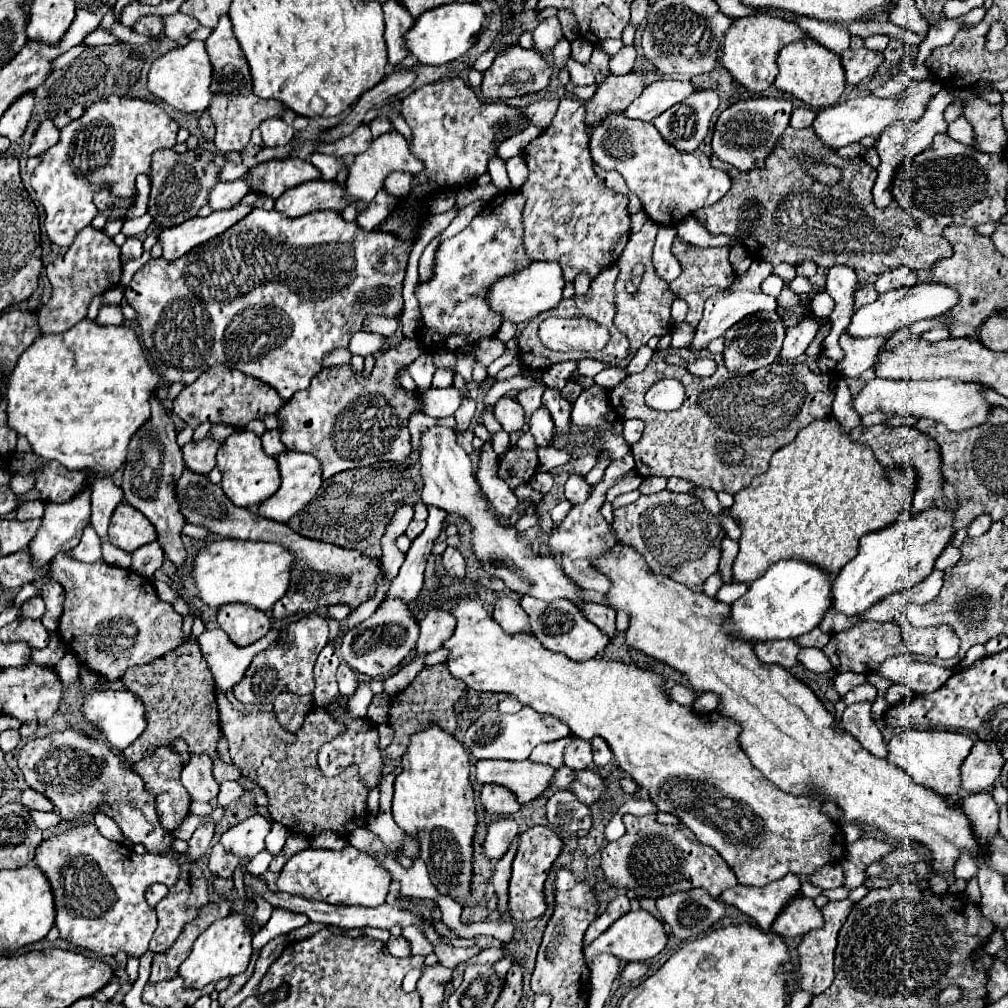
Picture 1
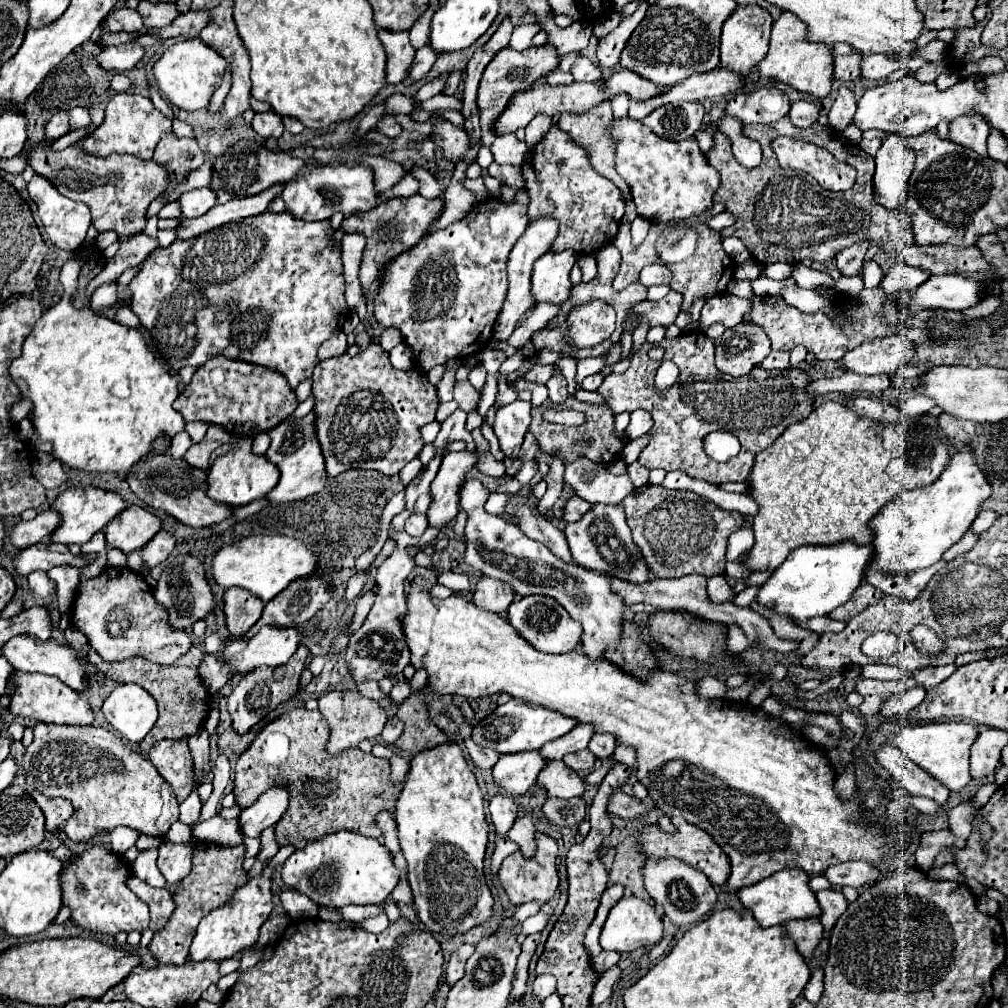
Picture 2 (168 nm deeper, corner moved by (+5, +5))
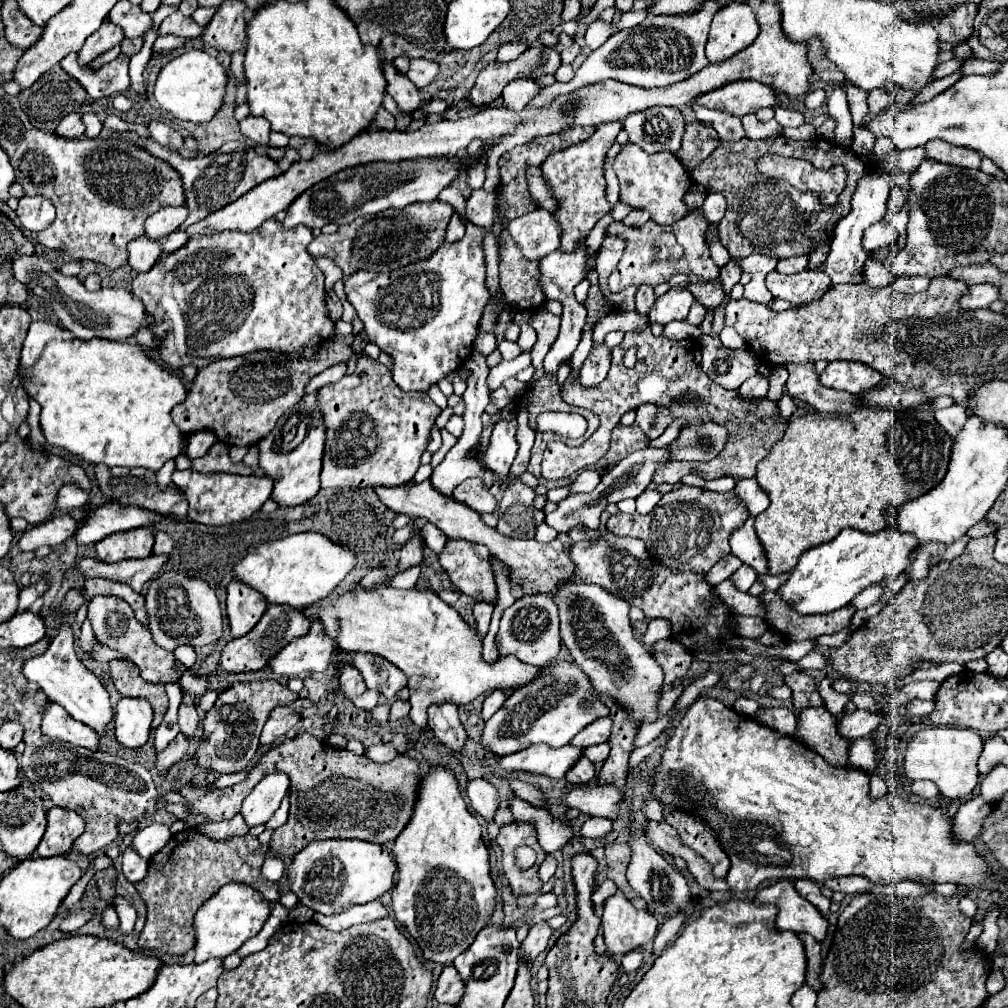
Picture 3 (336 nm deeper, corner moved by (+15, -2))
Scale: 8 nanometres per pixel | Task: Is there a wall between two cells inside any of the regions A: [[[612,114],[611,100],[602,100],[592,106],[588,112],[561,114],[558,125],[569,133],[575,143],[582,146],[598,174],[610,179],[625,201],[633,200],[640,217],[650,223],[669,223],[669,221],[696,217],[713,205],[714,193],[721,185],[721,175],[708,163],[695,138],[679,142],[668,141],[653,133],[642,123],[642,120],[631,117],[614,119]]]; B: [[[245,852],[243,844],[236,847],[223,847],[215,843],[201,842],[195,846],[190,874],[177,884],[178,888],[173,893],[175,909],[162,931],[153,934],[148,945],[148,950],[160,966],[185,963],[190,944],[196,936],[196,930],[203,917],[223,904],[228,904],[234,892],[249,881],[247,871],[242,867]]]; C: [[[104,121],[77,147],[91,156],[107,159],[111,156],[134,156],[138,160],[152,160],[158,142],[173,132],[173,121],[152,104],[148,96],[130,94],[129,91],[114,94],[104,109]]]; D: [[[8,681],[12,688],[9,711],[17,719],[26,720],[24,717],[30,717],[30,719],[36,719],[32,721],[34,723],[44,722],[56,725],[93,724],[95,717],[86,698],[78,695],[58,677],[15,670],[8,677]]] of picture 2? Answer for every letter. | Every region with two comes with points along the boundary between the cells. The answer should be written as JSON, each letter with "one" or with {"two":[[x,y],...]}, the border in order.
{"A":{"two":[[612,117],[608,123],[607,133],[614,146],[614,167],[627,182],[632,199]]},"B":"one","C":"one","D":"one"}

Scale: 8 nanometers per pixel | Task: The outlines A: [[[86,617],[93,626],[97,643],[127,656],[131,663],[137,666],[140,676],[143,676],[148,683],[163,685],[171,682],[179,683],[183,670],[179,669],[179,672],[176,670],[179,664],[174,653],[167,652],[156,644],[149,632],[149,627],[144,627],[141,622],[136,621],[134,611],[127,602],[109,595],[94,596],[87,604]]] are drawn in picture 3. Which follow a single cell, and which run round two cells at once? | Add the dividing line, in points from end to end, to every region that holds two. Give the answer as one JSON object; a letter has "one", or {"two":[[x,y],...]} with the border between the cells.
{"A":"one"}

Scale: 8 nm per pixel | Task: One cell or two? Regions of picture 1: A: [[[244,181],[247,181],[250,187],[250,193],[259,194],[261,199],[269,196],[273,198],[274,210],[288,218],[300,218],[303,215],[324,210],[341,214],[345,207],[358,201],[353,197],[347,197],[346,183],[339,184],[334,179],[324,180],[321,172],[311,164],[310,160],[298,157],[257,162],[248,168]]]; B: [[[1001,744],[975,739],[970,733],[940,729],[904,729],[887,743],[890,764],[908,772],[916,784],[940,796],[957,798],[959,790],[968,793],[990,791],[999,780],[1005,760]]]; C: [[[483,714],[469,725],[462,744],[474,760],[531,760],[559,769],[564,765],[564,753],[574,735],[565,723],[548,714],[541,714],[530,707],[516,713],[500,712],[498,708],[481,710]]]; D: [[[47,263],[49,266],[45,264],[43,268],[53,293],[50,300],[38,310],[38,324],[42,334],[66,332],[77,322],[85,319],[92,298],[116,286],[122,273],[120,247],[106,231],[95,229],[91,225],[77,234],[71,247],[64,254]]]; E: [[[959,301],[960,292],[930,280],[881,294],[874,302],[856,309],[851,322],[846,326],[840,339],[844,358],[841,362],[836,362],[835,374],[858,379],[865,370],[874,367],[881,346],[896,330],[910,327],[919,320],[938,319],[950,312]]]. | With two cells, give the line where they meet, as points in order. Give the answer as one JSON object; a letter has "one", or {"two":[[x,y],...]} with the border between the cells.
{"A":{"two":[[321,177],[302,181],[287,189],[275,200]]},"B":{"two":[[975,739],[960,766],[961,788]]},"C":{"two":[[571,735],[555,739],[552,742],[539,743],[530,752],[529,758]]},"D":"one","E":{"two":[[845,331],[856,337],[878,334],[886,337]]}}

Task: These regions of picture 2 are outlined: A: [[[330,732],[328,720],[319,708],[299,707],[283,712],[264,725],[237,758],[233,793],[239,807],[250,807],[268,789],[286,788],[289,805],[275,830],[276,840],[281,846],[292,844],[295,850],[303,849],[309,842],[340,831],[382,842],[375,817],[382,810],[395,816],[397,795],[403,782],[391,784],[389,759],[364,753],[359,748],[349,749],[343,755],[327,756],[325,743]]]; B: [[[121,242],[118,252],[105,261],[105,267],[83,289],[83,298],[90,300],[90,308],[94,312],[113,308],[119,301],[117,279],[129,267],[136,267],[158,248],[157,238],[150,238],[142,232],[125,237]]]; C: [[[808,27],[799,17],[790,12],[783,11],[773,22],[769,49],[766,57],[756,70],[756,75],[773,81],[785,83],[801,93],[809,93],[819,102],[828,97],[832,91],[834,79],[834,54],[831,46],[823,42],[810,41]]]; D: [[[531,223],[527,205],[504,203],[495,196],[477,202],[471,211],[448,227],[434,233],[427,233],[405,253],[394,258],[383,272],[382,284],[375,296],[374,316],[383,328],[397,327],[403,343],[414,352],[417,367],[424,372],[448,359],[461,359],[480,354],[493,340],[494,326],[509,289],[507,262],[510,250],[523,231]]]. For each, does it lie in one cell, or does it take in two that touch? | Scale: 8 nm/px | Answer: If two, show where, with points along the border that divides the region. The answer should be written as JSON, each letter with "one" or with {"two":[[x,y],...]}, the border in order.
{"A":"one","B":{"two":[[115,283],[102,284],[91,295],[90,299]]},"C":"one","D":"one"}

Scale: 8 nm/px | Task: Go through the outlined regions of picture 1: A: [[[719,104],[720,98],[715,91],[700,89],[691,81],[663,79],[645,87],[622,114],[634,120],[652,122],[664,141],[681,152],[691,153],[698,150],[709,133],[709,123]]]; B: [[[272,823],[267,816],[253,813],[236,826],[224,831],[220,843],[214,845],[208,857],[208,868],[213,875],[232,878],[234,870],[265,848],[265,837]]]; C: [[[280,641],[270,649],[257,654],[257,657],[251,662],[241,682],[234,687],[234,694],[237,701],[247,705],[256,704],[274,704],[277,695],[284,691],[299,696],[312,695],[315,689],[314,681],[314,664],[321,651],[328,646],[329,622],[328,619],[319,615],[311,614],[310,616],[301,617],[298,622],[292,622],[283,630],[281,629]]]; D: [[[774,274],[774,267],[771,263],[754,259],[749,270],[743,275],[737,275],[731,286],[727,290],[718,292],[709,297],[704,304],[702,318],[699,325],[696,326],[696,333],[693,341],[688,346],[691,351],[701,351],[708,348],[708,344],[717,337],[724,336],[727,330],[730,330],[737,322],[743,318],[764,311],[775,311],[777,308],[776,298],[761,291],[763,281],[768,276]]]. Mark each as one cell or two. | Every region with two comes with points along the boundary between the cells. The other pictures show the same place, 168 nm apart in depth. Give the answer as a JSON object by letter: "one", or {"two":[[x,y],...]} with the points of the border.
{"A":{"two":[[699,89],[674,103],[651,121]]},"B":{"two":[[219,844],[232,853],[245,861]]},"C":"one","D":"one"}

